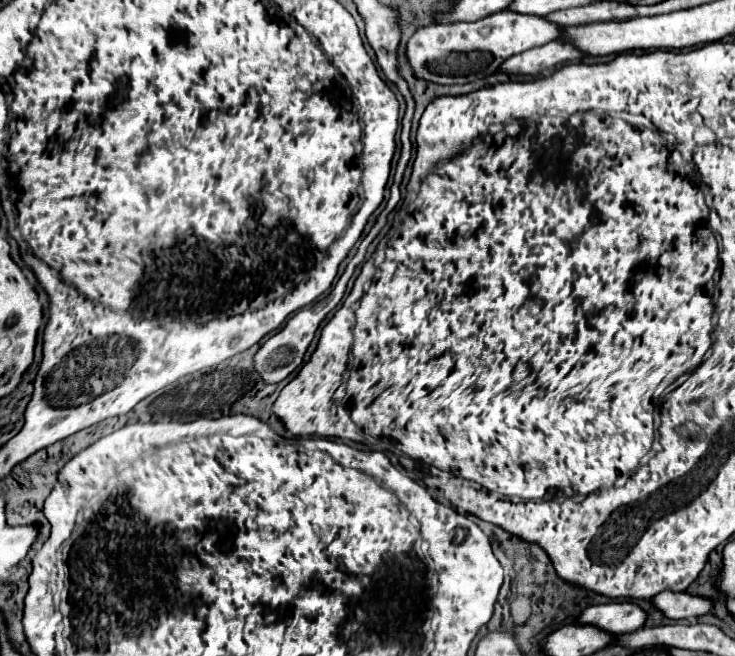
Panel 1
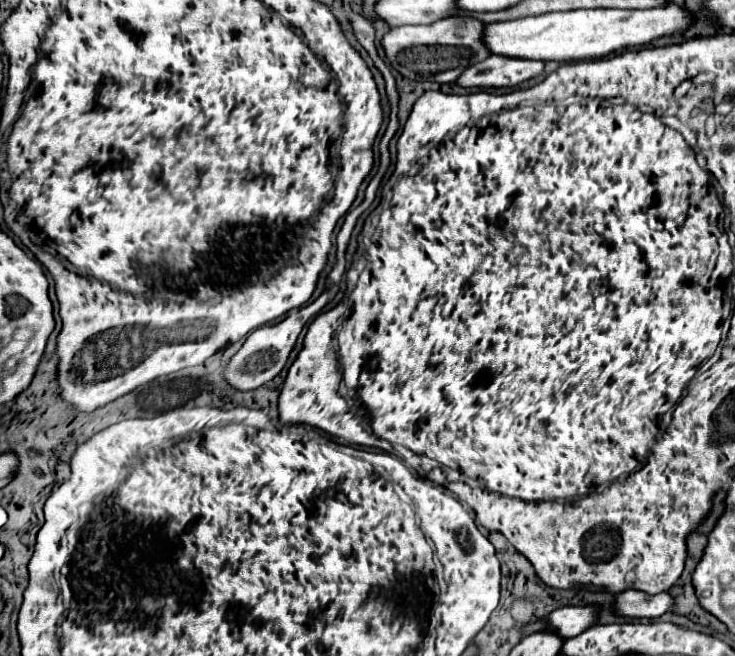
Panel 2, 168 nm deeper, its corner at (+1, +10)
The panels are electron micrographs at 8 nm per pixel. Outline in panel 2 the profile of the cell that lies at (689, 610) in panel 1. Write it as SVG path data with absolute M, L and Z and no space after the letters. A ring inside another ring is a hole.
M625 590L617 596L617 612L629 618L659 618L673 604L675 598L669 592L659 592L649 596L647 592Z

